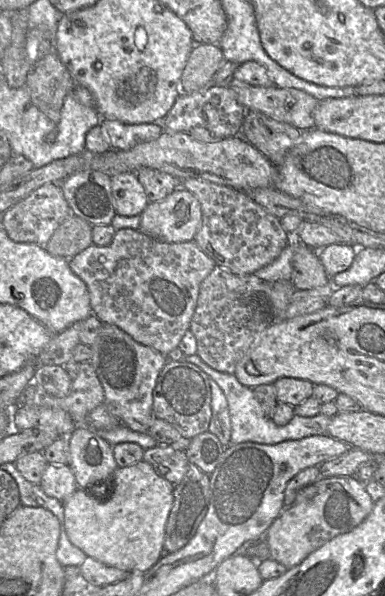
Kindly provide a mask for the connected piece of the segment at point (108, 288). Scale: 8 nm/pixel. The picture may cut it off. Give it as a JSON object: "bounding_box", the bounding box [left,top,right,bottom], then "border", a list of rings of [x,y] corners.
{"bounding_box":[69,228,217,355],"border":[[[122,228],[116,230],[110,244],[91,244],[69,260],[69,267],[86,285],[92,314],[103,324],[112,324],[129,334],[135,341],[168,355],[178,347],[189,330],[202,281],[217,266],[212,258],[194,242],[164,242],[152,238],[140,230]]]}

